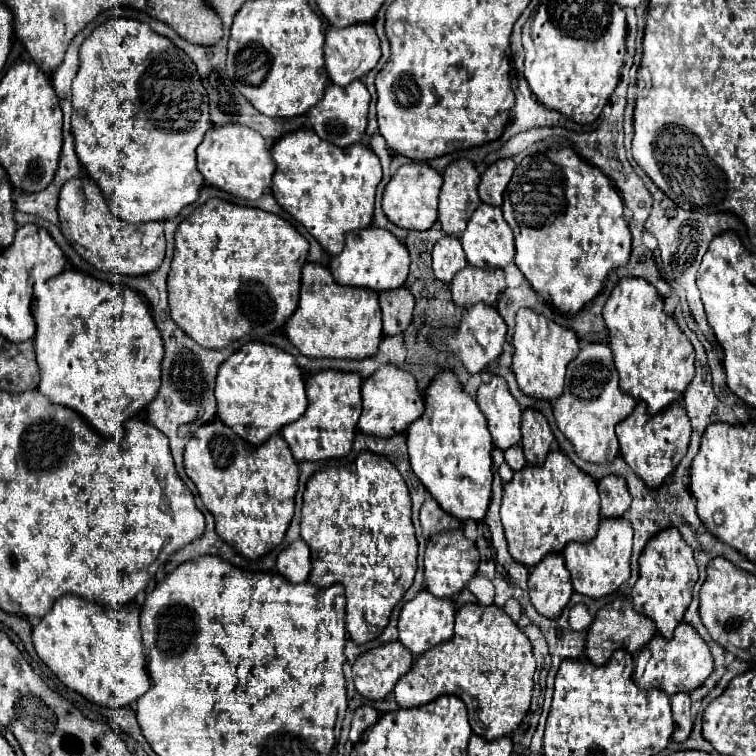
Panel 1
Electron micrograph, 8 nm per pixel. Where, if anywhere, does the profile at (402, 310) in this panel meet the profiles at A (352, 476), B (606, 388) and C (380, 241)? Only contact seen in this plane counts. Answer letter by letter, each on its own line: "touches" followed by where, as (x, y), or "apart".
A: apart
B: apart
C: touches (390, 289)

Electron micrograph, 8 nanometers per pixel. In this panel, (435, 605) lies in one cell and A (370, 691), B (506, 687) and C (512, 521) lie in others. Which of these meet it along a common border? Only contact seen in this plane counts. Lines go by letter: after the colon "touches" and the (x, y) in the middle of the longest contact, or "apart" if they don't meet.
A: touches (406, 648)
B: touches (443, 641)
C: apart

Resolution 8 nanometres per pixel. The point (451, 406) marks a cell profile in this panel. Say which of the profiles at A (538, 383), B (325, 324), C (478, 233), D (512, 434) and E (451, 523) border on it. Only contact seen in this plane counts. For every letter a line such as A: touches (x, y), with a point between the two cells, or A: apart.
A: apart
B: apart
C: apart
D: touches (486, 421)
E: touches (443, 508)

